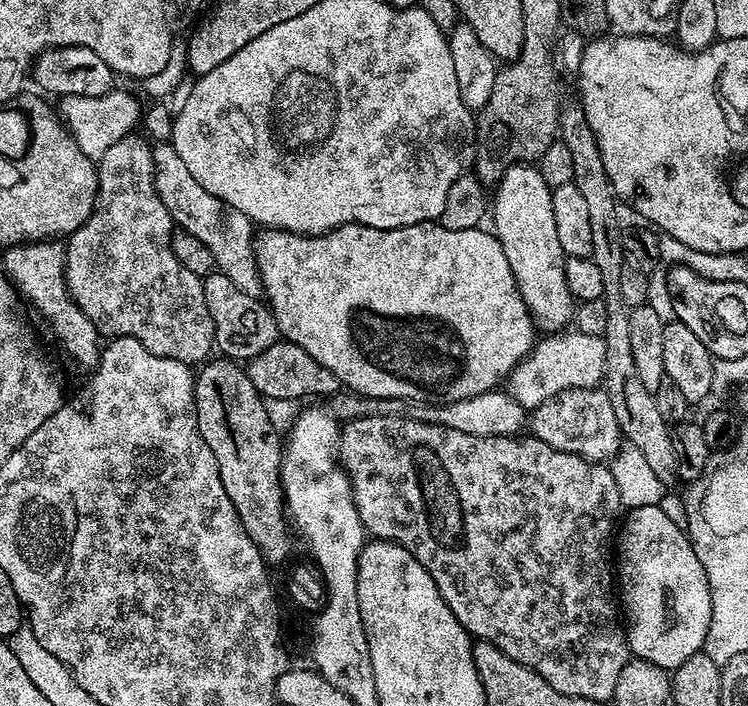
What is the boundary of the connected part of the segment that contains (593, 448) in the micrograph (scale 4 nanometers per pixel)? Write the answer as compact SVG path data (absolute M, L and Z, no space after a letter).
M599 387L595 388L571 388L565 392L559 392L557 396L551 396L546 402L539 404L537 408L531 409L530 428L532 424L531 435L535 439L546 442L554 446L559 452L569 452L585 456L587 460L593 462L608 462L621 451L622 435L617 418L614 416L613 407L610 406L610 400L607 394Z

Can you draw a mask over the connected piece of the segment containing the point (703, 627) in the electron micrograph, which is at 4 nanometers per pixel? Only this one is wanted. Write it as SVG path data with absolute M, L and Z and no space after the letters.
M660 504L642 506L631 509L623 517L618 532L618 596L622 601L631 655L637 660L671 670L682 666L686 658L703 649L706 630L710 630L712 599L706 570L702 570L702 562L698 562L698 554L694 554L687 531L681 525L679 528L662 509Z

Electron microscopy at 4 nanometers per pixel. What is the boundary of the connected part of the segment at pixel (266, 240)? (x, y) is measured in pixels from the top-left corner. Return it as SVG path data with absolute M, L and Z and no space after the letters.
M438 222L415 224L405 228L371 228L361 224L343 224L332 232L322 236L300 236L297 232L283 232L277 228L264 228L255 237L256 265L260 271L260 281L264 284L263 295L272 309L272 317L276 319L279 335L292 344L302 346L314 362L326 366L330 374L341 385L344 384L349 393L366 396L369 400L402 400L411 403L448 403L472 399L484 392L491 391L500 376L508 373L532 351L534 347L534 317L522 302L520 292L516 288L516 280L512 276L510 262L506 262L506 254L496 236L484 232L483 227L470 230L446 230Z

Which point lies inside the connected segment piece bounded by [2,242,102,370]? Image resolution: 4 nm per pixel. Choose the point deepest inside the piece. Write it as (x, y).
(36, 269)

